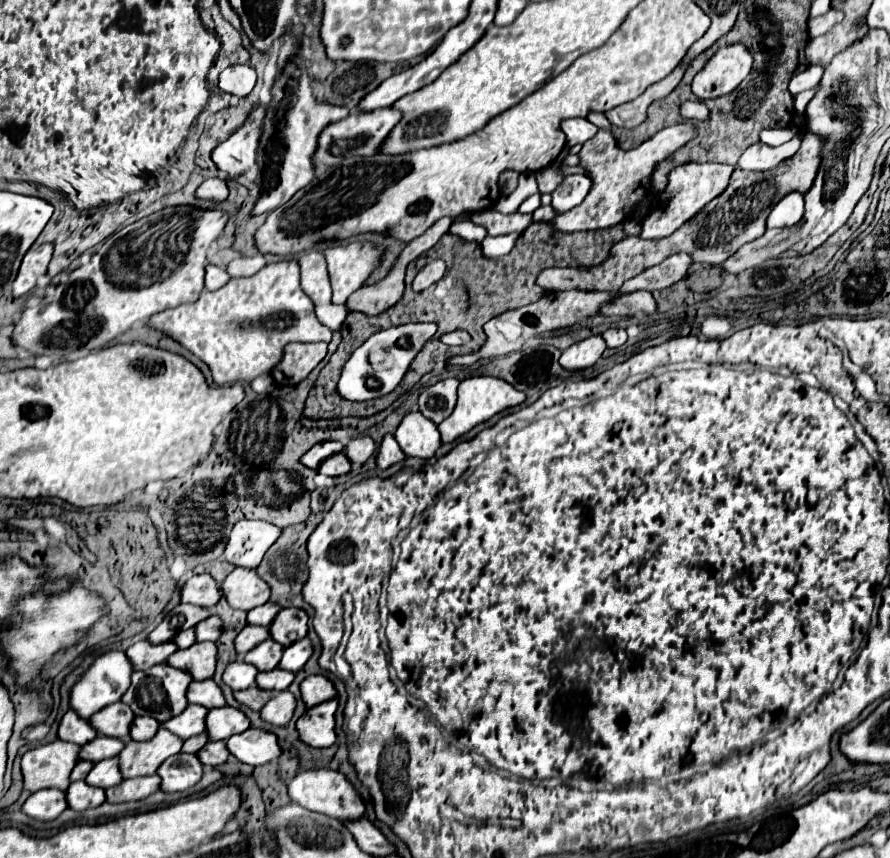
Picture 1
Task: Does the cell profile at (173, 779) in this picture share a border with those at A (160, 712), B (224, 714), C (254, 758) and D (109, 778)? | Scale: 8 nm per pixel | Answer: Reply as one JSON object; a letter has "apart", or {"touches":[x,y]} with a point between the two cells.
{"A":"apart","B":"apart","C":"apart","D":"apart"}

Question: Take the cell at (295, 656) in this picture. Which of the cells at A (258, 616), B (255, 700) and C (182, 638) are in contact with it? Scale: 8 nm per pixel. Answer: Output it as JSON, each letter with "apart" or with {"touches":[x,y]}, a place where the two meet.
{"A":"apart","B":"apart","C":"apart"}

